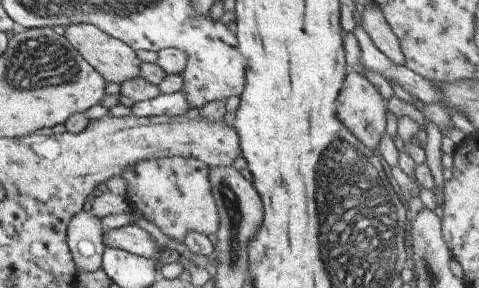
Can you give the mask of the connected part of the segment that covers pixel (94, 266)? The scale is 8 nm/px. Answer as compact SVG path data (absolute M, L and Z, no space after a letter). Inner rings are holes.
M80 210L66 226L67 246L74 265L79 270L93 272L101 267L102 243L101 221L91 212Z

